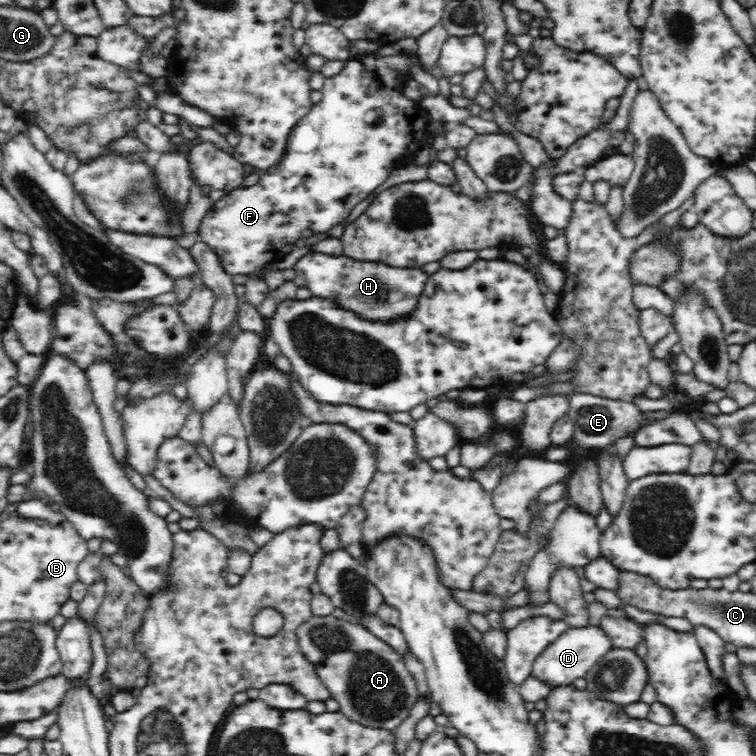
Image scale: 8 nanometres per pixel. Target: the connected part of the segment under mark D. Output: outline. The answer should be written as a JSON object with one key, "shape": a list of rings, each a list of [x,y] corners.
{"shape":[[[599,625],[588,628],[569,628],[554,642],[551,642],[534,661],[531,674],[551,688],[572,685],[576,679],[584,678],[586,673],[611,649],[612,641]]]}

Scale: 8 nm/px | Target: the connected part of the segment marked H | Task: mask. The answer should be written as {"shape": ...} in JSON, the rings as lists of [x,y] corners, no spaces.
{"shape":[[[309,252],[294,264],[293,281],[299,287],[306,287],[312,296],[338,296],[346,308],[362,312],[366,320],[382,320],[382,316],[402,316],[414,308],[418,292],[422,292],[422,280],[426,274],[420,268],[392,268],[384,263],[359,261],[346,255],[328,255]]]}

